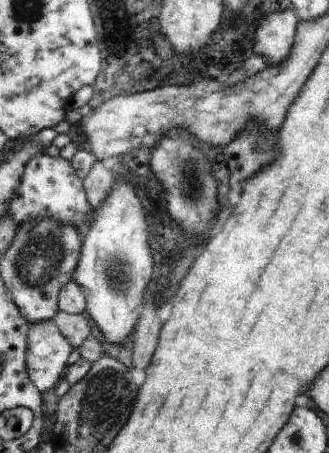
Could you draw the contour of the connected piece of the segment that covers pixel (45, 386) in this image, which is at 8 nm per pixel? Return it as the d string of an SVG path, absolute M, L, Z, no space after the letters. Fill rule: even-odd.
M54 321L33 323L29 341L30 376L45 395L66 378L75 346Z

